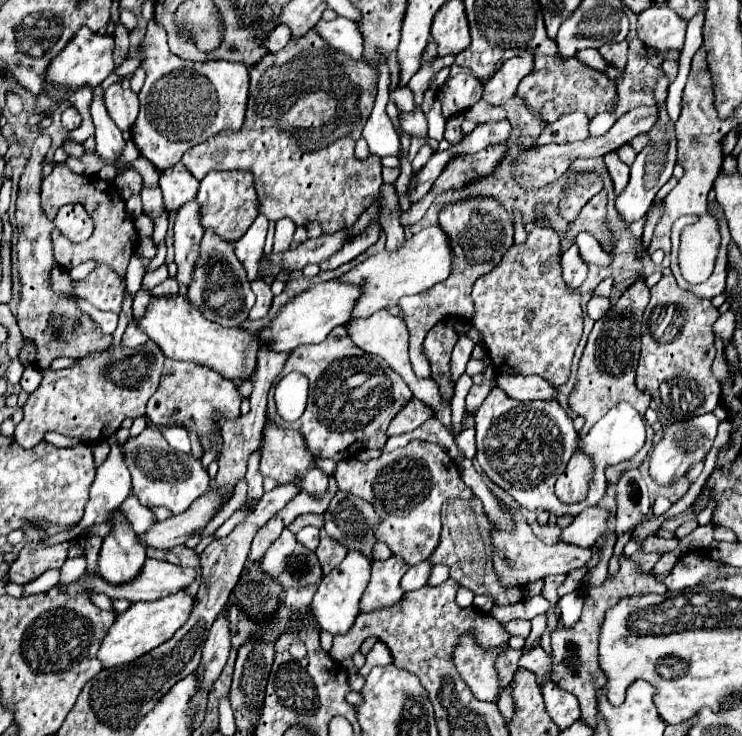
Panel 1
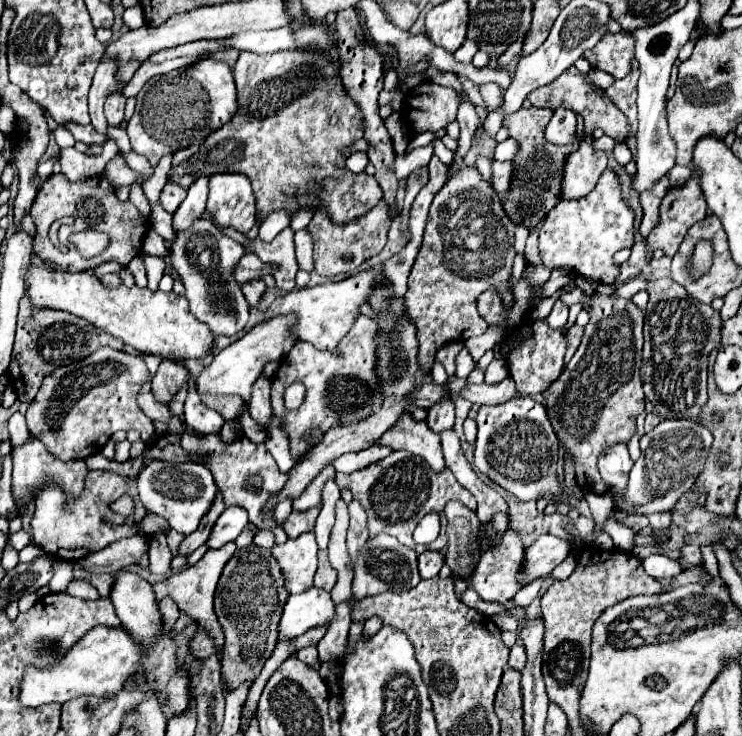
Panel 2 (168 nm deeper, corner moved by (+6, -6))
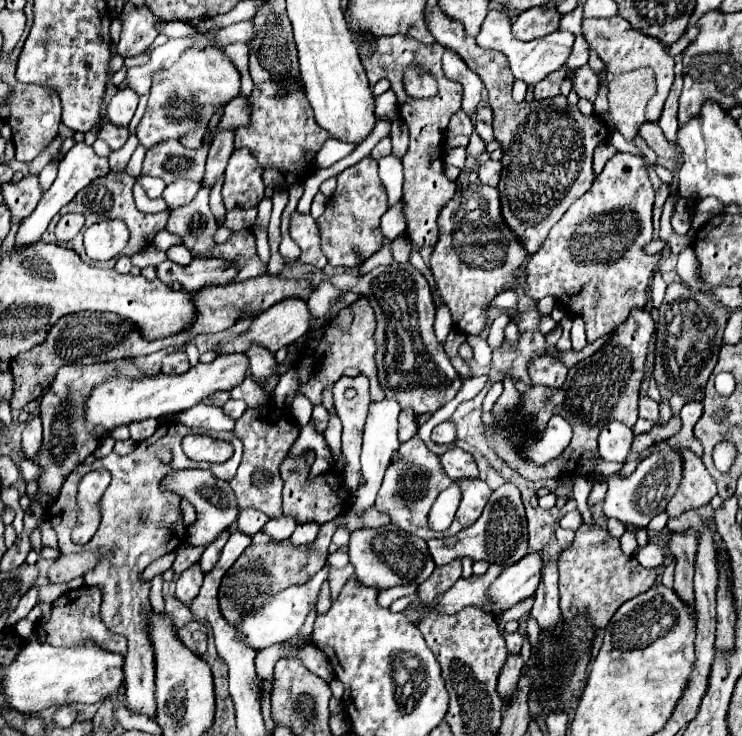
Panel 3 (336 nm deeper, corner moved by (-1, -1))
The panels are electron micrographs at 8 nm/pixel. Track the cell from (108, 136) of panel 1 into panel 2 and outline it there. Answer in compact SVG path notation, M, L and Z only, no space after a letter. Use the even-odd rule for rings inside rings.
M103 61L99 63L97 71L95 71L95 77L93 77L93 85L91 85L91 91L89 91L89 115L91 115L91 125L107 135L107 119L105 119L105 113L103 113L103 103L105 103L105 97L113 91L119 91L119 85L115 83L115 73L117 73L117 67L111 63L111 61Z

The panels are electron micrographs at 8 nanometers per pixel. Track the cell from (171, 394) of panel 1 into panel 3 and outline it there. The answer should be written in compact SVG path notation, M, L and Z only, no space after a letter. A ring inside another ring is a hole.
M172 352L162 358L160 366L164 374L184 374L190 368L190 362L188 362L186 352Z

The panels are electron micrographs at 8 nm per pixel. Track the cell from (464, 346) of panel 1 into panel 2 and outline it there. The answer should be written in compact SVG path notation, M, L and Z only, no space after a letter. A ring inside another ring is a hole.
M443 399L443 401L437 401L437 405L433 405L433 407L429 409L427 425L429 425L435 433L441 433L443 429L453 427L453 419L455 419L453 399Z

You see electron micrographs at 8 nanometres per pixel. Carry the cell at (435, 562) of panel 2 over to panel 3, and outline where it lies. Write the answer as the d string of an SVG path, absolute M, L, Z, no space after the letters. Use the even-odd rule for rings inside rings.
M510 482L502 484L492 492L488 504L484 506L482 516L472 526L448 538L432 538L428 540L428 548L436 566L448 564L448 560L454 560L456 556L486 560L488 564L500 564L504 568L516 564L528 554L528 524L526 524L520 490Z

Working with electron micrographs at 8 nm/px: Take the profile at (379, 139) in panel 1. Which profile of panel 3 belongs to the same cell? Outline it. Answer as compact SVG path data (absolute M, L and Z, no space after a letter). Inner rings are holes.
M328 138L328 142L324 142L324 146L320 148L320 152L316 154L316 166L318 168L328 168L328 166L336 164L338 160L342 160L344 156L348 156L354 148L356 148L354 144Z

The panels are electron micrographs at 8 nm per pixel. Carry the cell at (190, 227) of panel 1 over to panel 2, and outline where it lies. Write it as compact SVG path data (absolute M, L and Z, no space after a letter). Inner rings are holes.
M201 177L189 187L185 201L173 213L173 231L177 229L177 233L183 233L197 219L201 219L205 211L205 201L207 201L207 177Z

